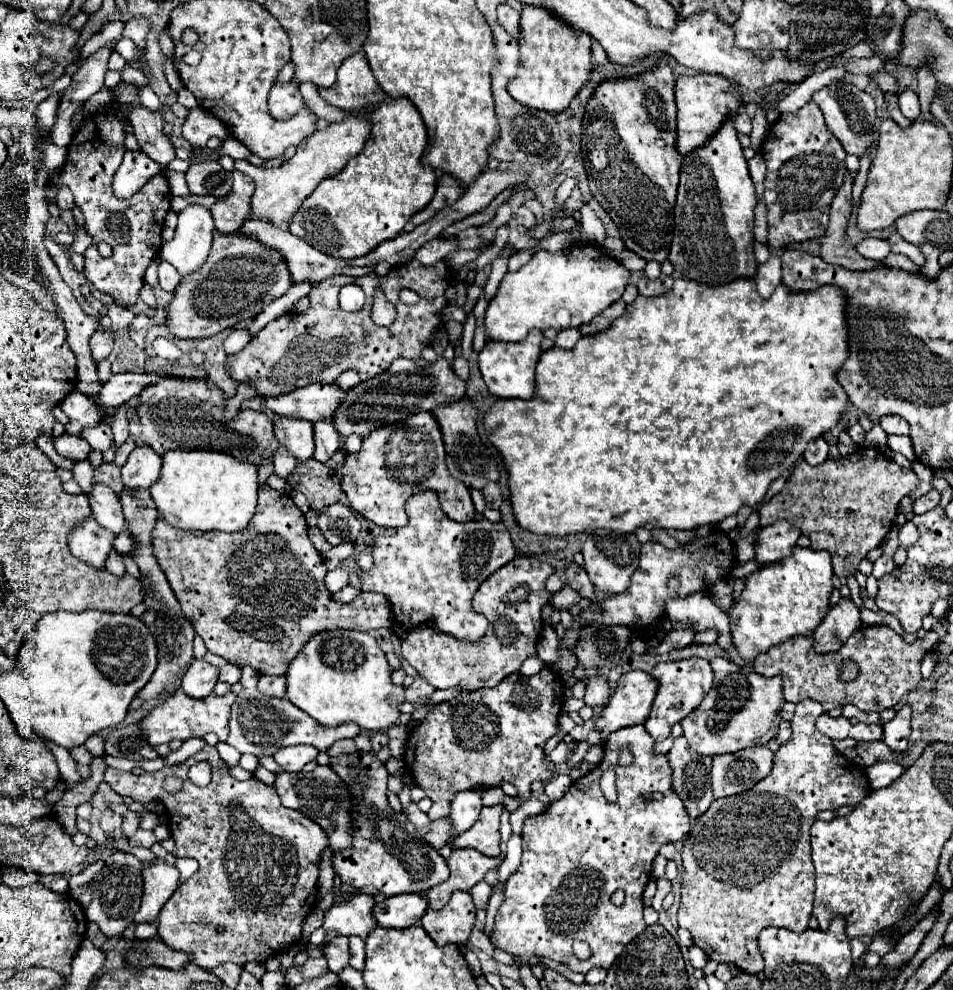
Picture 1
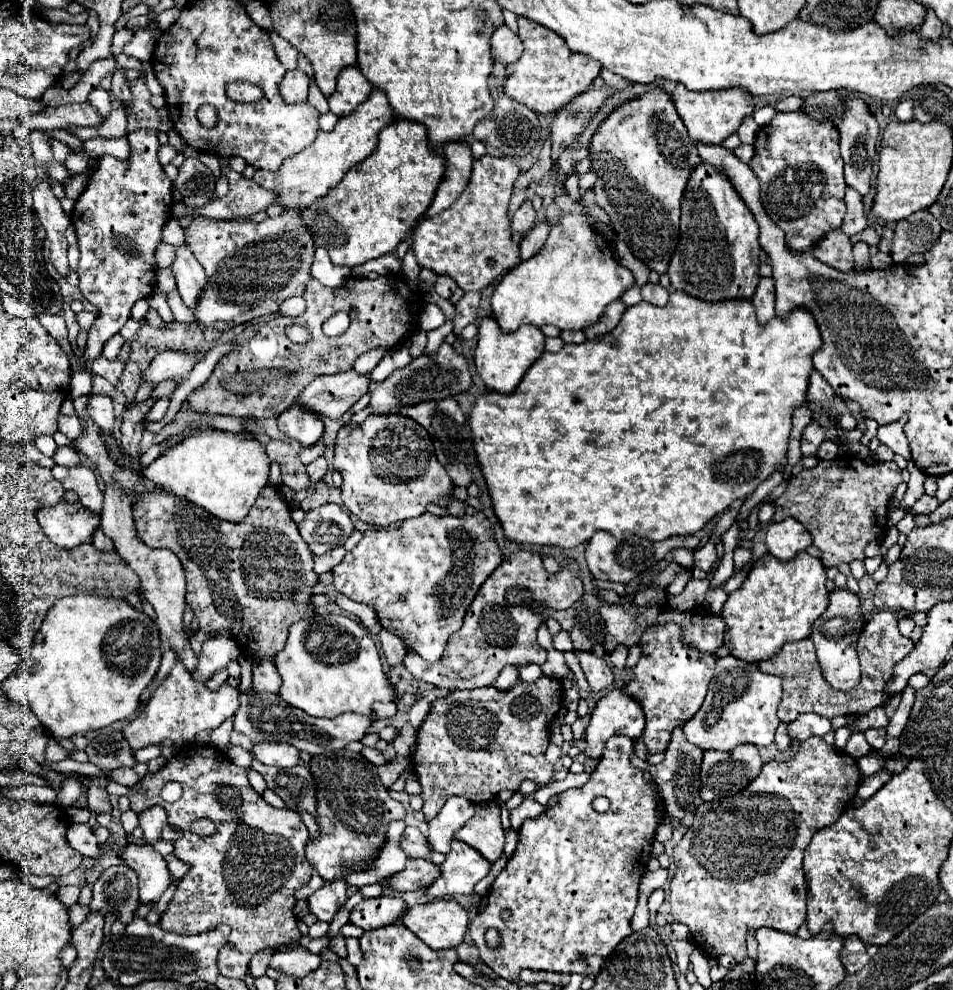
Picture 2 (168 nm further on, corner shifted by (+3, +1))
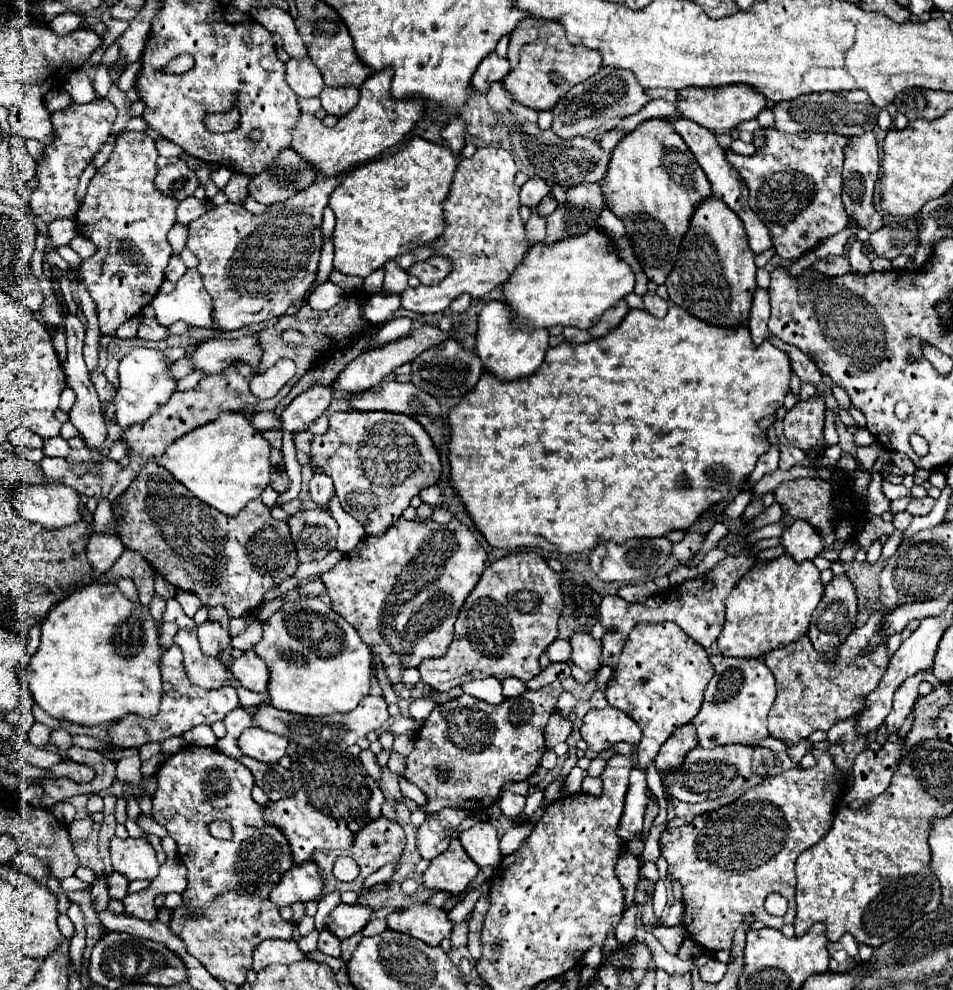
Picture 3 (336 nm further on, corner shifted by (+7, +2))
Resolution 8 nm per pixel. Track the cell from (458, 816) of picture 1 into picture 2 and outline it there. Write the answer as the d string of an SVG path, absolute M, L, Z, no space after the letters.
M450 797L442 811L428 823L428 843L432 851L448 853L454 833L474 817L474 805L464 797Z

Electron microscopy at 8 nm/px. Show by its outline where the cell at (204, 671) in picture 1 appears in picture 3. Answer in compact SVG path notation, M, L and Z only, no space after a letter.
M204 622L202 626L198 626L196 634L200 640L200 648L206 656L218 658L226 648L232 646L232 636L218 622Z

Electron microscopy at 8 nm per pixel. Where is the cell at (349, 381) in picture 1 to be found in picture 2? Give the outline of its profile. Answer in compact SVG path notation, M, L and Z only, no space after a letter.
M372 349L370 353L364 353L362 357L358 357L358 361L354 363L354 369L358 373L370 373L386 353L388 353L388 349Z

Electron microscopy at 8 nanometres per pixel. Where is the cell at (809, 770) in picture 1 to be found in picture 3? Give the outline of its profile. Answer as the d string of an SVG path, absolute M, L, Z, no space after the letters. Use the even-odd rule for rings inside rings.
M814 750L816 766L814 768L790 768L778 776L762 778L760 784L744 792L738 800L710 810L706 814L698 814L690 824L682 828L664 830L662 854L668 862L670 874L682 886L682 900L686 906L684 928L692 936L694 942L704 946L710 952L730 950L736 928L742 924L746 916L754 916L762 920L768 928L780 930L786 924L792 924L796 918L796 874L794 862L798 854L812 844L816 844L832 826L832 818L838 808L838 800L846 788L846 778L838 772L836 762L830 752ZM778 892L788 900L788 912L784 916L772 916L764 908L764 900L768 894Z

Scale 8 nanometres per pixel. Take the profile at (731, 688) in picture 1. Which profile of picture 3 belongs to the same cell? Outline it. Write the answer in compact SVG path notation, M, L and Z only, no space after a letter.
M710 656L714 676L704 692L704 702L698 716L692 720L696 726L698 742L702 748L714 748L724 744L748 744L758 746L768 738L768 712L776 698L776 680L766 664L758 658L742 660L728 656Z

